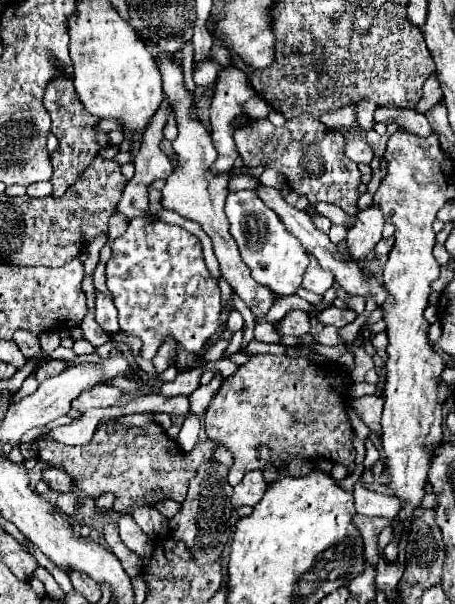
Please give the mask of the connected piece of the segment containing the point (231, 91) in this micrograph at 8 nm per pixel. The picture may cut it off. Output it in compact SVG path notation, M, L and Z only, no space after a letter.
M233 62L229 66L223 66L219 70L219 76L215 80L215 86L213 86L213 96L211 96L211 108L209 108L209 116L211 116L211 132L213 132L213 144L219 152L219 158L215 160L215 164L209 168L213 176L219 176L219 174L229 174L231 168L233 168L233 162L237 160L237 148L235 148L235 140L233 140L233 134L239 130L239 128L245 128L245 126L251 126L251 118L243 112L243 106L245 102L255 96L253 92L253 86L249 84L249 74L241 68L237 68Z

